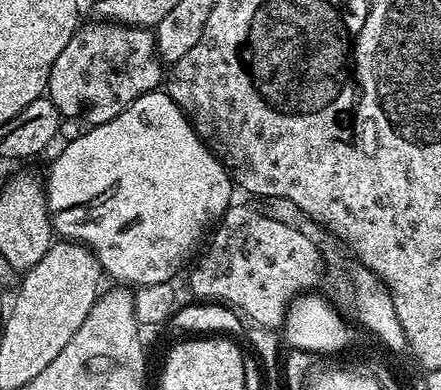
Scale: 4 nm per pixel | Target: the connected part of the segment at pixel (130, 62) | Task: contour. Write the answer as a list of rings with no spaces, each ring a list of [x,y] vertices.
[[[107,21],[77,28],[65,49],[51,66],[47,96],[63,118],[82,119],[89,126],[111,121],[146,92],[157,90],[164,79],[164,65],[156,49],[155,34],[147,28],[129,28]]]

